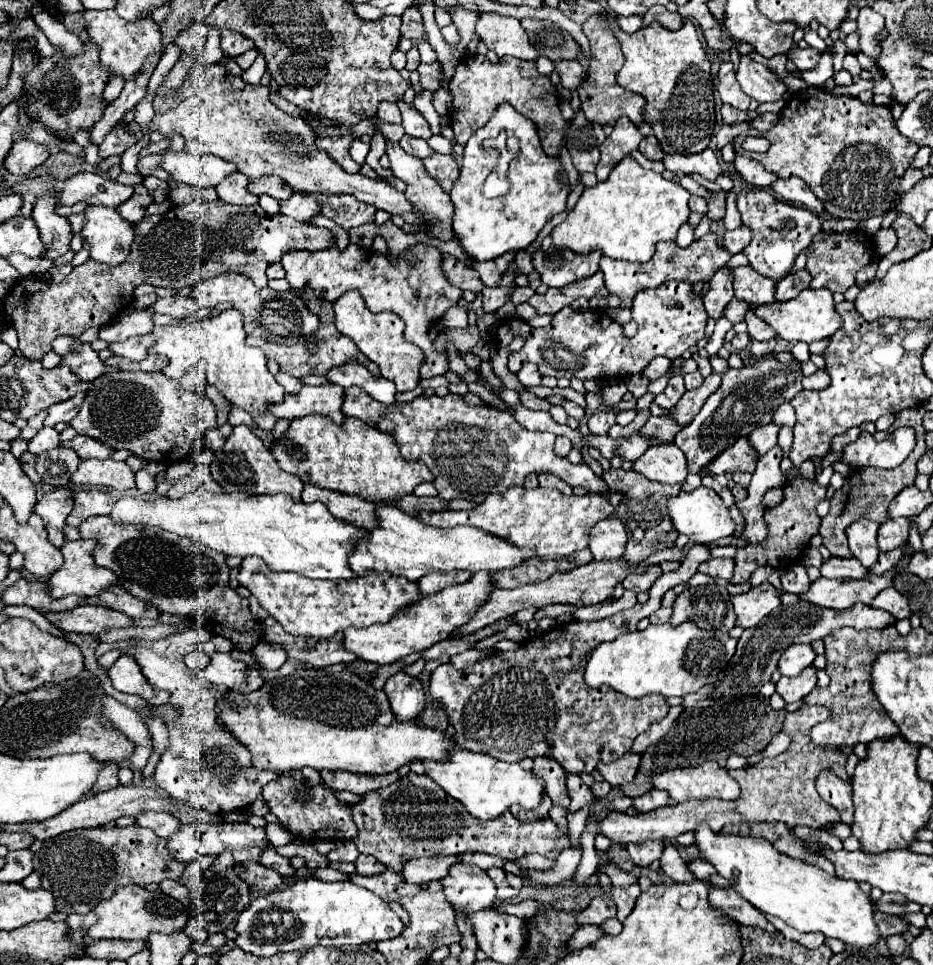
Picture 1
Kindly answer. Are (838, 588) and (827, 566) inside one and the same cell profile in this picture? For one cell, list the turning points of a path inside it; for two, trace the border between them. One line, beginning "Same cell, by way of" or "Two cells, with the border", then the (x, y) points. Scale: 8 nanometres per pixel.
Two cells, with the border (822, 577), (848, 578), (860, 580), (868, 577), (870, 572)

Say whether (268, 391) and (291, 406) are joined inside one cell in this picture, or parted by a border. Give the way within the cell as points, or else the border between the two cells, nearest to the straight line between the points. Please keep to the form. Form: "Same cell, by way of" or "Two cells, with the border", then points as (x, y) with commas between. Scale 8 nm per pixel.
Two cells, with the border (277, 420), (277, 417), (274, 417), (267, 410), (267, 408), (268, 405), (274, 403), (281, 403), (283, 401), (285, 393)

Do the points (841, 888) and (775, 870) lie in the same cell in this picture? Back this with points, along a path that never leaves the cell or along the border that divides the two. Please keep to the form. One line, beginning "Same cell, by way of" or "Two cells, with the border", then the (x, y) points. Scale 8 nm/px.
Same cell, by way of (815, 897)

